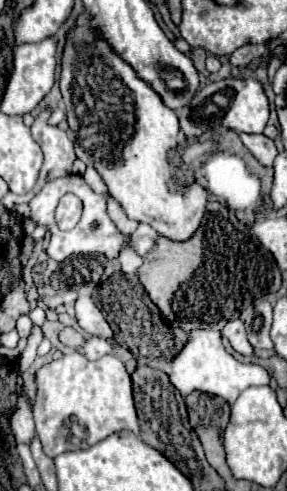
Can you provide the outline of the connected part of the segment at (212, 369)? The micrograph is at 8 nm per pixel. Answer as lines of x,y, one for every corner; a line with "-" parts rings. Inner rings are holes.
192,330
188,334
186,344
182,350
172,358
172,368
168,372
170,382
174,388
186,397
190,392
206,392
206,394
216,394
230,404
240,396
250,386
264,386
270,382
268,372
258,366
258,364
242,364
238,362
232,354
226,352
226,348
220,342
220,332
218,330

